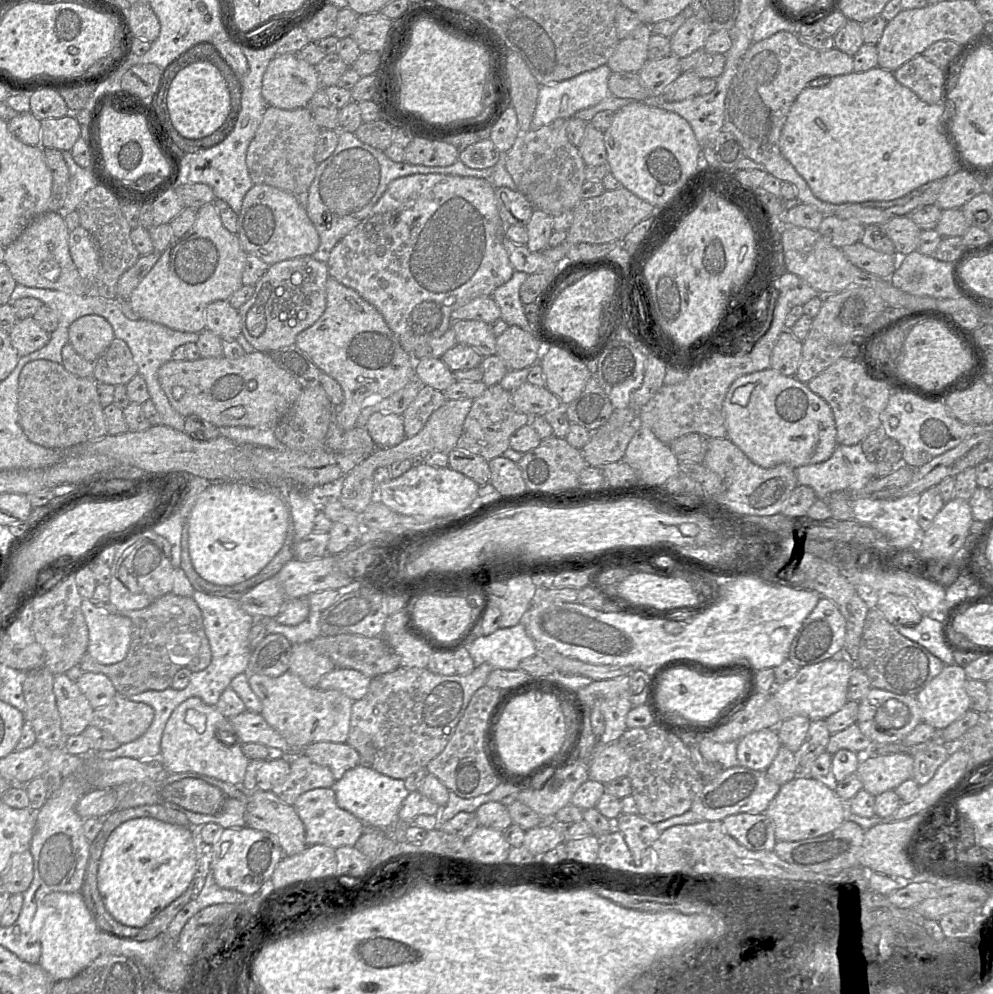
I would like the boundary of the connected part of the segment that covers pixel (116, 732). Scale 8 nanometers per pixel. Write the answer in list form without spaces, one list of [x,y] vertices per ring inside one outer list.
[[[116,694],[108,705],[93,711],[91,725],[109,733],[120,744],[127,744],[142,736],[153,719],[151,706]]]

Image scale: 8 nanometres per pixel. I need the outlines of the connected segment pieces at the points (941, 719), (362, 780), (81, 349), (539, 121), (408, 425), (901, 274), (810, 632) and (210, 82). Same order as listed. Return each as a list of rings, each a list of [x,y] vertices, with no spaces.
[[[957,664],[945,665],[918,694],[922,720],[936,730],[943,730],[970,709],[965,690],[967,676]]]
[[[359,764],[346,771],[332,789],[337,804],[352,813],[367,827],[380,828],[394,839],[404,839],[404,827],[400,826],[398,813],[402,802],[409,795],[404,780],[394,779],[374,770],[370,765]]]
[[[85,315],[69,327],[69,343],[84,359],[95,363],[115,338],[111,324],[102,316]]]
[[[605,64],[591,71],[585,71],[568,80],[547,83],[539,87],[536,109],[530,125],[530,130],[537,130],[558,118],[569,119],[585,108],[594,106],[611,95],[608,79],[612,71]]]
[[[421,385],[415,399],[401,415],[405,438],[416,435],[424,427],[431,414],[446,401],[443,392]]]
[[[915,250],[899,257],[897,268],[890,276],[892,285],[915,296],[933,298],[958,298],[951,262],[944,262],[934,256],[926,256]]]
[[[822,597],[802,623],[791,644],[788,659],[798,667],[804,667],[837,657],[843,653],[845,637],[846,622],[843,615],[830,599]]]
[[[202,60],[179,71],[169,86],[167,107],[172,125],[183,137],[200,139],[213,133],[226,119],[230,107],[230,93],[220,67],[212,60]]]

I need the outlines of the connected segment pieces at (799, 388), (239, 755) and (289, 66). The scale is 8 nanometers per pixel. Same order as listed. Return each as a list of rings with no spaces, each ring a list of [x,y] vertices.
[[[772,368],[737,378],[724,398],[723,416],[727,438],[754,464],[762,468],[772,468],[780,464],[797,468],[821,463],[832,456],[837,446],[834,416],[828,403],[794,376],[784,376]]]
[[[190,697],[179,704],[170,715],[160,743],[159,760],[169,773],[193,772],[234,786],[241,786],[250,760],[242,751],[243,744],[229,745],[226,732],[234,733],[230,720],[216,706]]]
[[[286,53],[286,54],[282,54],[282,55],[277,55],[275,56],[268,64],[265,73],[263,75],[263,79],[262,79],[262,96],[264,98],[264,100],[266,101],[266,103],[269,106],[274,106],[277,108],[281,108],[281,109],[287,109],[287,110],[292,110],[292,109],[297,109],[297,108],[301,108],[301,107],[307,107],[308,102],[310,101],[310,99],[313,97],[313,95],[320,89],[320,88],[326,88],[326,87],[321,87],[320,81],[319,81],[319,77],[315,68],[316,65],[311,65],[308,62],[306,62],[305,60],[302,60],[300,58],[297,57],[297,55],[295,53]]]

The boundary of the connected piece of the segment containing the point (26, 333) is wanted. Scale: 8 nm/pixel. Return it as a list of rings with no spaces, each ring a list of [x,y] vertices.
[[[28,317],[18,320],[9,337],[12,346],[22,357],[43,348],[49,342],[50,334],[33,317]]]

